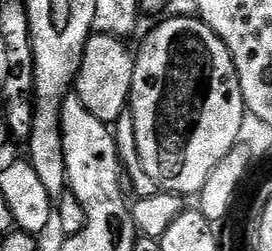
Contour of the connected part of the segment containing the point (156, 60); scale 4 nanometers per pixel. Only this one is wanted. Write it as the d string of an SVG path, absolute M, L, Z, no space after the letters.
M169 16L162 19L157 29L146 38L141 44L141 49L136 49L133 61L133 94L131 97L131 111L135 122L135 138L137 139L137 149L139 158L143 162L143 170L151 174L151 178L157 183L158 189L167 192L176 192L182 198L196 197L201 191L201 187L207 182L207 178L217 169L219 162L225 155L238 147L241 136L241 127L247 121L247 109L243 102L243 90L239 86L239 74L235 70L235 62L227 50L227 46L218 38L204 20L197 16Z

